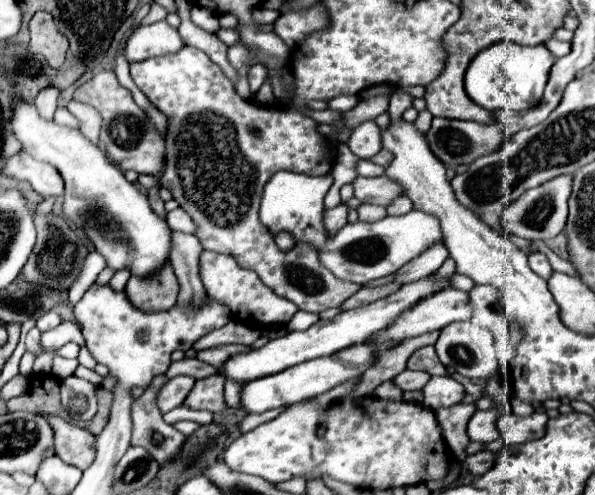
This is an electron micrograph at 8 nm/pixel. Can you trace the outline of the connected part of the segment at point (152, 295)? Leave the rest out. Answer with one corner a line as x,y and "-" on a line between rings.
170,260
150,276
130,276
126,294
138,308
146,312
172,308
178,298
178,280
174,276

